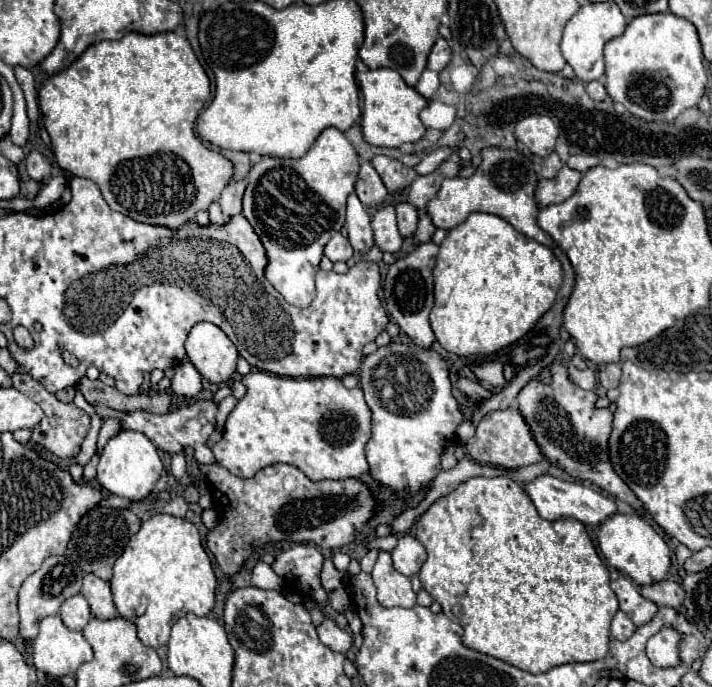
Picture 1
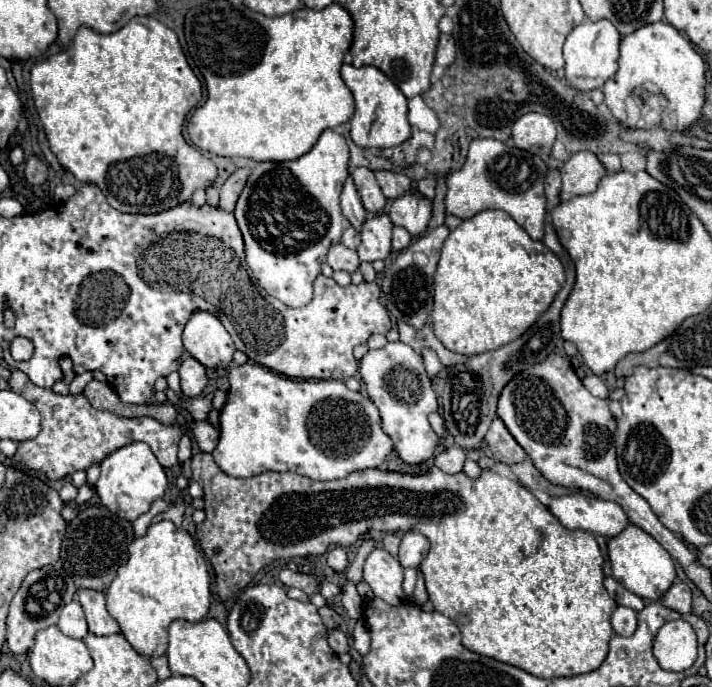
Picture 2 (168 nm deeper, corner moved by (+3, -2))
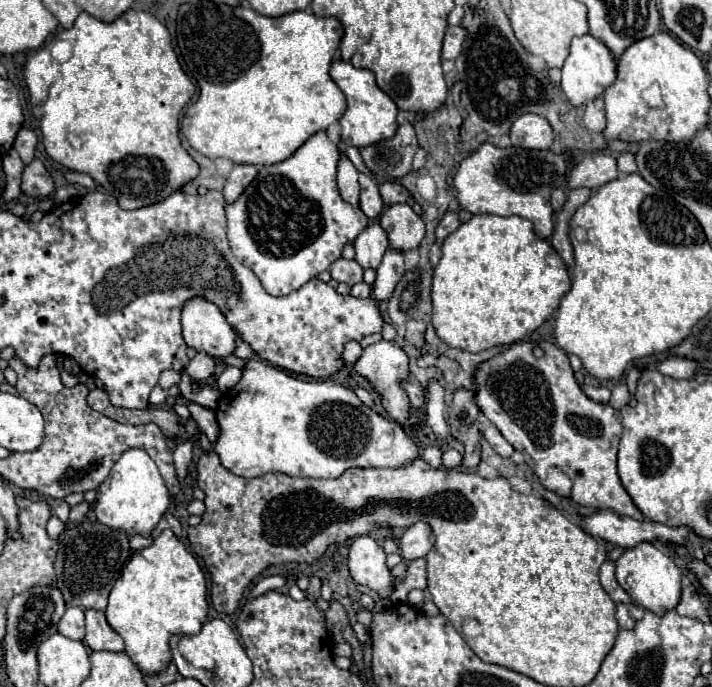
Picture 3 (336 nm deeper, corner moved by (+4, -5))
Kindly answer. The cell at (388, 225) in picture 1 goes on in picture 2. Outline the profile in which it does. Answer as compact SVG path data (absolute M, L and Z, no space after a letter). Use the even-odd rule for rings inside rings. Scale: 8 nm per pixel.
M387 213L369 217L361 229L361 245L357 249L361 261L387 259L391 255L391 229L393 223Z

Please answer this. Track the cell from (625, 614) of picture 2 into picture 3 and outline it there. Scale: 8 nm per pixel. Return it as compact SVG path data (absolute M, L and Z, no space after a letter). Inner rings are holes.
M618 604L616 620L618 620L620 630L630 630L642 618L642 614L644 612L640 608L636 608L634 604Z

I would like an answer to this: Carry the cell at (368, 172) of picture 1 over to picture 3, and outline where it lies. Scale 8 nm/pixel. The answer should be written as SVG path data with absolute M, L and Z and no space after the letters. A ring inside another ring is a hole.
M360 174L360 210L370 218L378 218L384 210L384 202L378 192L378 182L366 174Z

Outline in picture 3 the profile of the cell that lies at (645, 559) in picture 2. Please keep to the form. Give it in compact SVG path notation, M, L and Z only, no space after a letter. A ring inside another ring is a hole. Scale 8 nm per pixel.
M640 542L622 552L622 556L616 560L616 580L634 602L642 604L654 614L664 614L666 610L672 610L678 604L682 572L676 562L652 542Z

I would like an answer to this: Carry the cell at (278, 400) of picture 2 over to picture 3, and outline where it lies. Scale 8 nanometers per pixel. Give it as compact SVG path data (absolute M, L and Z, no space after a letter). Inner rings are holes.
M248 360L242 378L222 394L216 420L220 435L214 450L226 470L242 478L258 478L268 472L282 472L298 478L340 478L350 468L398 468L418 458L412 438L394 422L358 400L358 396L334 380L300 380L260 360Z

